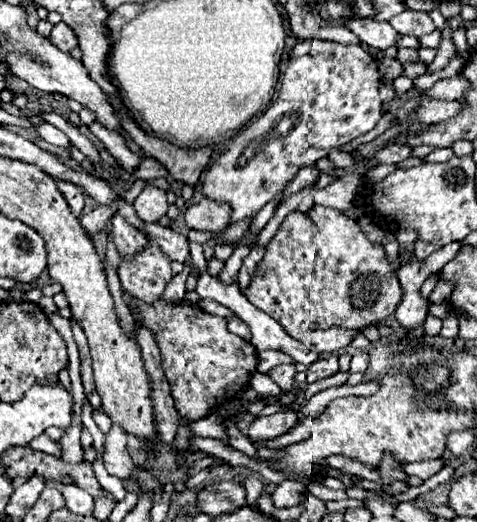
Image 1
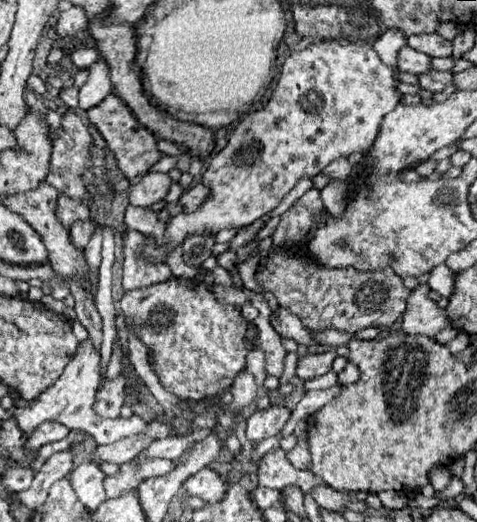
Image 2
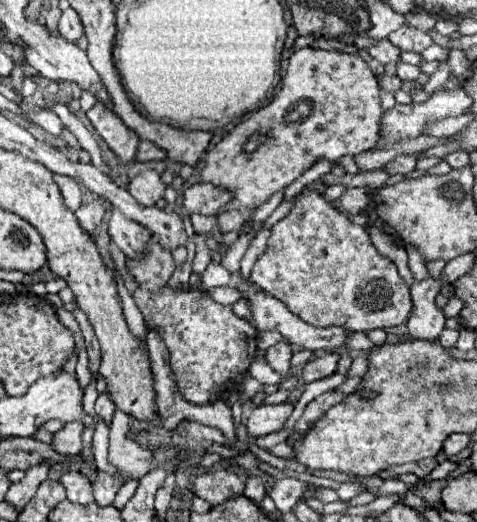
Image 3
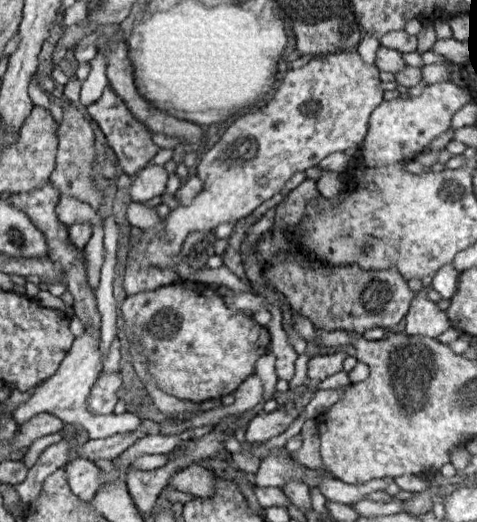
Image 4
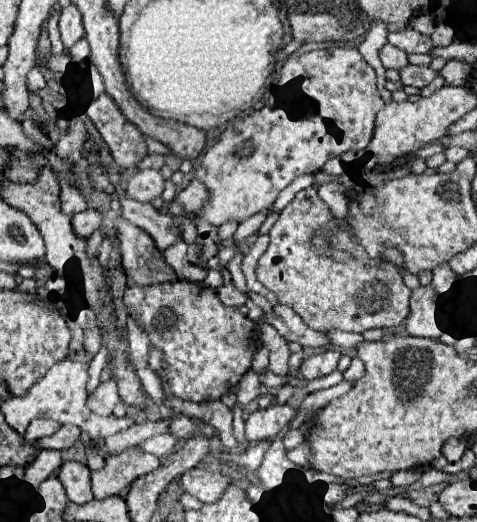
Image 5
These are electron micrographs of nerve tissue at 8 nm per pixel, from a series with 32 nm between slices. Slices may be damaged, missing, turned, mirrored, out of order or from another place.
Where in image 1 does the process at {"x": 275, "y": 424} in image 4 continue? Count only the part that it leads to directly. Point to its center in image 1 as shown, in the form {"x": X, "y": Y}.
{"x": 273, "y": 427}

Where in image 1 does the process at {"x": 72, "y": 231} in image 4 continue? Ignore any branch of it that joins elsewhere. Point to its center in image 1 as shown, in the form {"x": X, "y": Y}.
{"x": 94, "y": 222}

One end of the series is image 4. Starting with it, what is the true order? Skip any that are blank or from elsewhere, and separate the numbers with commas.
4, 2, 5, 3, 1

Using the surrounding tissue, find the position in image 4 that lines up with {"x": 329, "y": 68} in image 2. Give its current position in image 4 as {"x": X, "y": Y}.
{"x": 326, "y": 78}

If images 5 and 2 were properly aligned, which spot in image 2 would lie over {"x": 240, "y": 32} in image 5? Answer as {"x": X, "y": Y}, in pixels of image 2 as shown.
{"x": 252, "y": 25}

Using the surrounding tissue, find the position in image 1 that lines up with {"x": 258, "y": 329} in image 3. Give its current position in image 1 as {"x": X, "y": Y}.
{"x": 260, "y": 348}

